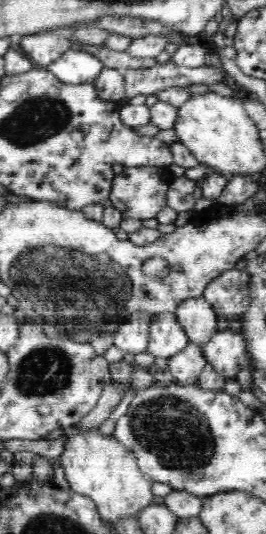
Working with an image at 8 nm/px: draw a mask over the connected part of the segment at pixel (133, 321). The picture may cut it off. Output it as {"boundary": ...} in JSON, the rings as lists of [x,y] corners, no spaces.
{"boundary":[[[135,314],[129,316],[117,332],[112,333],[114,346],[131,358],[139,353],[147,352],[150,338],[152,315]]]}

